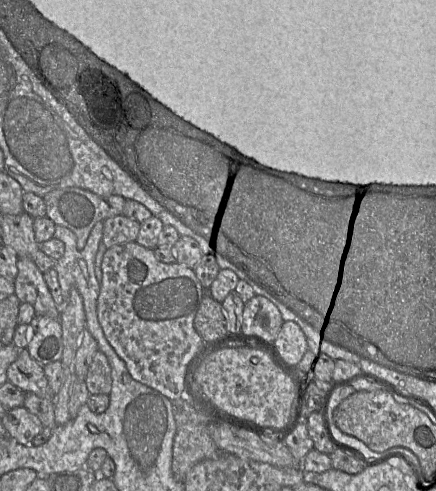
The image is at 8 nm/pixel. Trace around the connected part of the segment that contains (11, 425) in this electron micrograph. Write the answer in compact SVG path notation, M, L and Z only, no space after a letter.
M24 406L7 410L1 423L9 437L23 445L32 445L34 437L44 428L39 418Z

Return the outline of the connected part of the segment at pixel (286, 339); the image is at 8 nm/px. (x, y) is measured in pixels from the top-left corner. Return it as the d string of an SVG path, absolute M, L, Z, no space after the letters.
M284 321L272 345L267 345L273 349L281 362L286 367L297 367L305 353L307 352L307 342L299 326L291 321Z

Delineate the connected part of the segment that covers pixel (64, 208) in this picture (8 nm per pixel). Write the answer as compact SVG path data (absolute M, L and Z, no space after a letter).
M76 187L56 189L42 197L46 206L46 217L55 225L71 230L76 236L77 249L85 247L89 234L97 222L121 215L126 200L121 196L98 196Z

